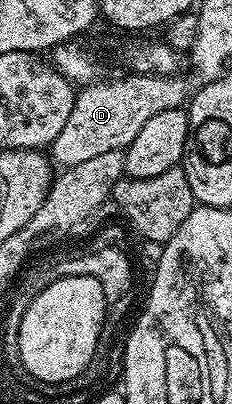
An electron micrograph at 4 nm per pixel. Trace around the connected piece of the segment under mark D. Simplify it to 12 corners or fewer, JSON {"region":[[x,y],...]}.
{"region":[[180,77],[88,83],[51,147],[54,167],[124,151],[186,101]]}

